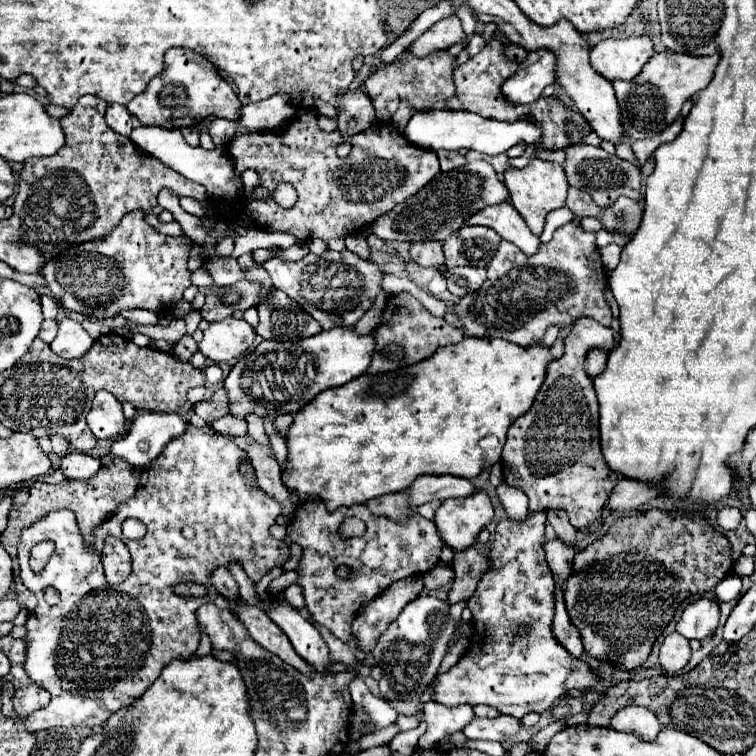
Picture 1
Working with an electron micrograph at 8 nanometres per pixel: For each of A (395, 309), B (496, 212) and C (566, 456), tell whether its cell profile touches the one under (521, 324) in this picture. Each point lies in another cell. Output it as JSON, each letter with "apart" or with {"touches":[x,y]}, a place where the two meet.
{"A":{"touches":[461,329]},"B":{"touches":[520,249]},"C":{"touches":[592,318]}}

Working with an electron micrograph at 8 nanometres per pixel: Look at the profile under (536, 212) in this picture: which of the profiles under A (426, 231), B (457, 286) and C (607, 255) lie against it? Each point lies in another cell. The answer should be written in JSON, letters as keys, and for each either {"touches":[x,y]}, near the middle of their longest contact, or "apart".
{"A":{"touches":[506,188]},"B":"apart","C":"apart"}

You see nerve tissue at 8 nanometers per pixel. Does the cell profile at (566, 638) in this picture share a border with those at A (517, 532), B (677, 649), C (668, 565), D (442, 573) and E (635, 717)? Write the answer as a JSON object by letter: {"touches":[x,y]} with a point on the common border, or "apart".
{"A":{"touches":[552,629]},"B":"apart","C":{"touches":[571,621]},"D":"apart","E":"apart"}

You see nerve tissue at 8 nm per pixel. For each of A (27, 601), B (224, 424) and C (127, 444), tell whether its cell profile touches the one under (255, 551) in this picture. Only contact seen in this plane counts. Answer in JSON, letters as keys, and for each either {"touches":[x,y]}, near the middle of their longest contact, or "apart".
{"A":{"touches":[25,586]},"B":{"touches":[219,432]},"C":{"touches":[164,448]}}

